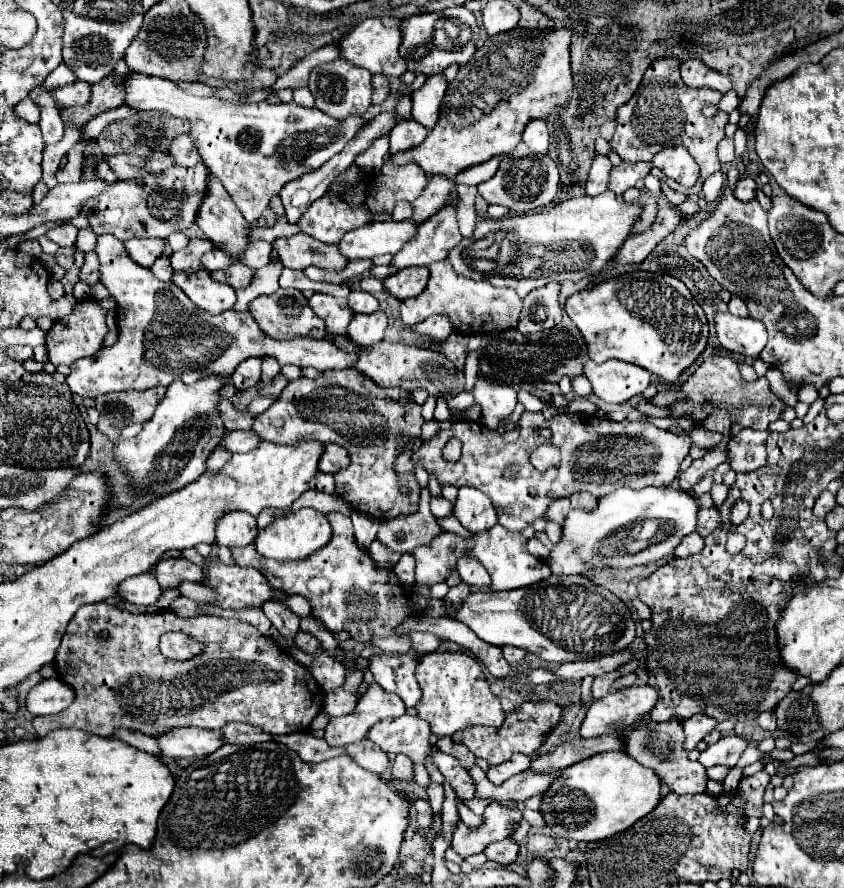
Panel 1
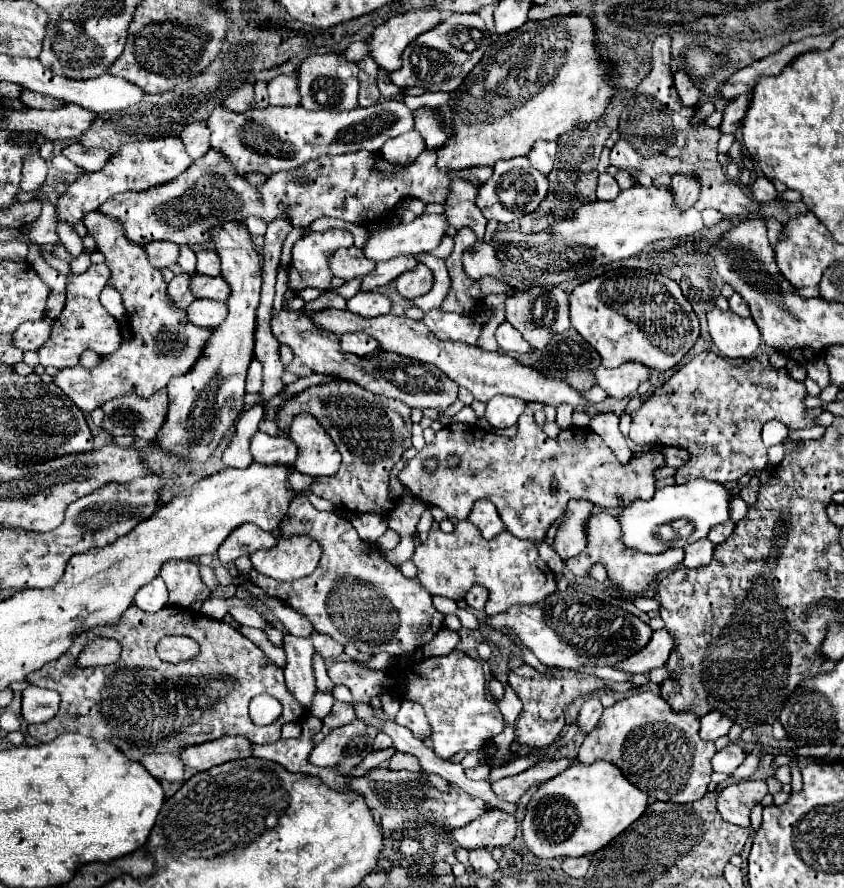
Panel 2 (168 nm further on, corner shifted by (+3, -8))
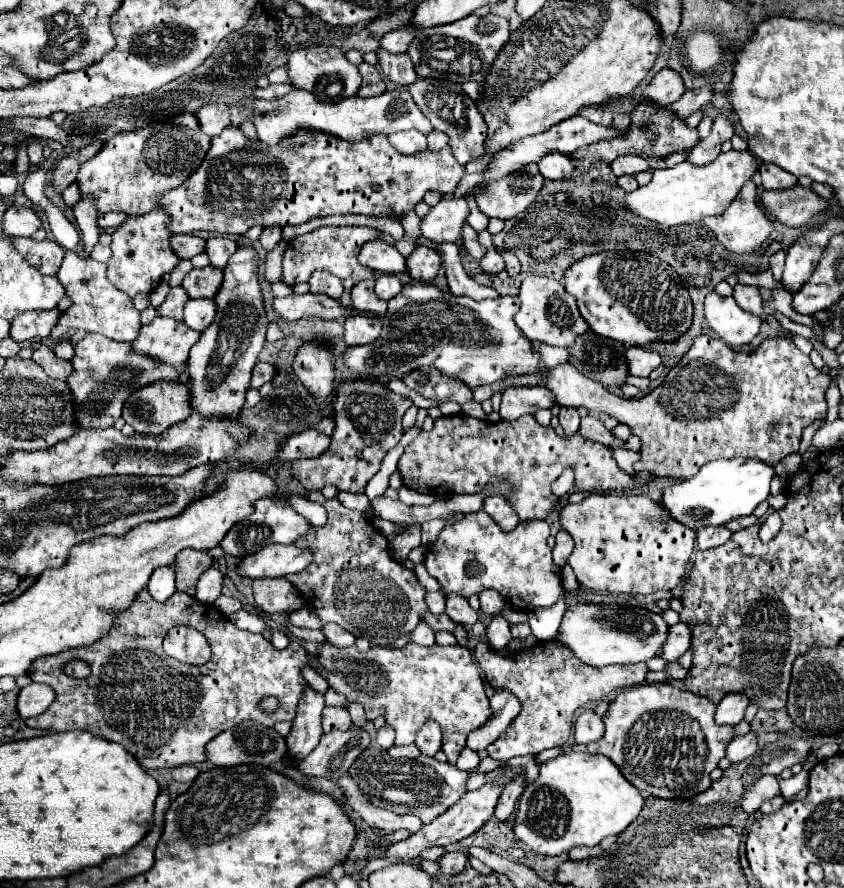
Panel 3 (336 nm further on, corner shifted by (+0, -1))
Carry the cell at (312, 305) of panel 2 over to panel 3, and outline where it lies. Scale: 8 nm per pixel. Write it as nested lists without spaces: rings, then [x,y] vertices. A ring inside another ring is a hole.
[[[316,270],[310,276],[308,284],[310,284],[310,292],[312,294],[326,294],[326,296],[330,296],[334,300],[340,298],[342,292],[344,292],[342,280],[336,278],[336,276],[332,276],[330,272],[324,272],[324,270]]]

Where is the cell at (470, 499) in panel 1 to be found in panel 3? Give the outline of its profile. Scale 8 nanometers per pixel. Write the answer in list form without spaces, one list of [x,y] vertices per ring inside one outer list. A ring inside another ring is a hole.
[[[490,496],[486,498],[484,502],[484,508],[482,508],[486,514],[490,514],[494,518],[494,522],[502,528],[502,530],[514,530],[516,524],[520,522],[520,518],[516,516],[516,510],[508,504],[506,498],[502,496]]]

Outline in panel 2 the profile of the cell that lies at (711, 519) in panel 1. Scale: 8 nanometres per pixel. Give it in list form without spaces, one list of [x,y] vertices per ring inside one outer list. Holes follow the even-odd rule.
[[[727,521],[727,523],[723,523],[723,525],[715,525],[715,527],[711,527],[711,531],[709,531],[709,541],[711,543],[721,543],[721,541],[725,541],[731,533],[733,533],[733,527],[735,527],[735,523],[733,521]]]

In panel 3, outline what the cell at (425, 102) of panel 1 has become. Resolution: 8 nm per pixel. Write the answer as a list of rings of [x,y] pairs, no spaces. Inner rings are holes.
[[[442,132],[428,134],[428,150],[440,152],[440,148],[446,148],[446,146],[448,146],[448,136],[444,136]]]

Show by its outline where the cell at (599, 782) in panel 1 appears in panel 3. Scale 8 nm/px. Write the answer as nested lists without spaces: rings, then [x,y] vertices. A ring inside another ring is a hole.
[[[568,752],[544,762],[538,778],[524,788],[514,816],[514,834],[530,850],[558,856],[576,846],[596,846],[606,836],[624,832],[642,804],[640,792],[608,758]]]

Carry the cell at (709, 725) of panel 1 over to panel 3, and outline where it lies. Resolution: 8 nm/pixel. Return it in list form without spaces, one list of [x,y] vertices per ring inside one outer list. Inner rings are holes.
[[[730,692],[728,696],[724,696],[724,700],[716,708],[716,722],[718,724],[738,724],[738,722],[742,722],[748,704],[750,704],[748,698],[744,698],[742,694]]]

